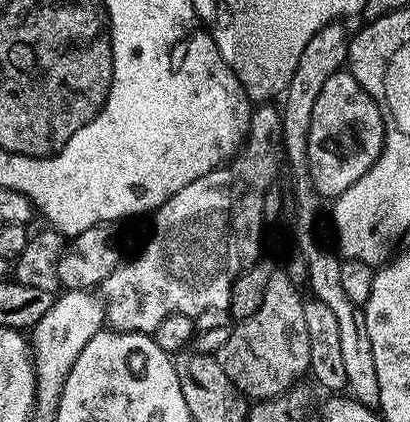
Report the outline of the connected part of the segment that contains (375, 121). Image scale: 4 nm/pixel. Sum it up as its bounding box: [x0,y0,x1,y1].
[308,71,386,198]

